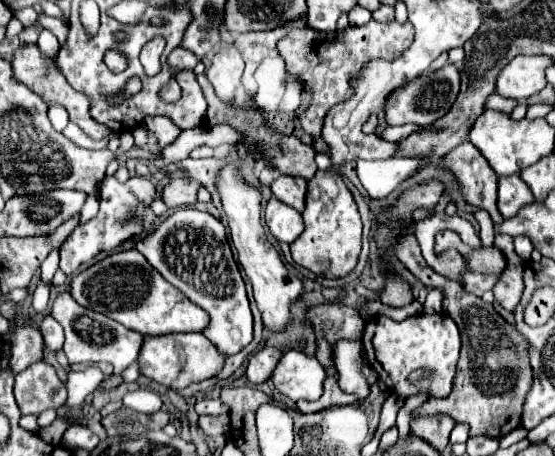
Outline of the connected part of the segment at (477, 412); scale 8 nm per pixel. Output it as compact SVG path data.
M409 228L407 234L395 246L397 258L409 268L413 276L417 276L427 288L441 288L445 292L443 312L455 320L461 330L461 358L457 364L457 374L453 380L453 390L447 398L429 398L421 408L413 412L417 414L449 414L455 422L465 422L471 426L471 436L491 436L501 438L511 430L521 426L523 402L533 384L533 368L529 364L529 342L521 336L521 332L507 324L493 304L483 302L475 294L467 294L463 286L455 280L439 276L421 256L419 244Z

